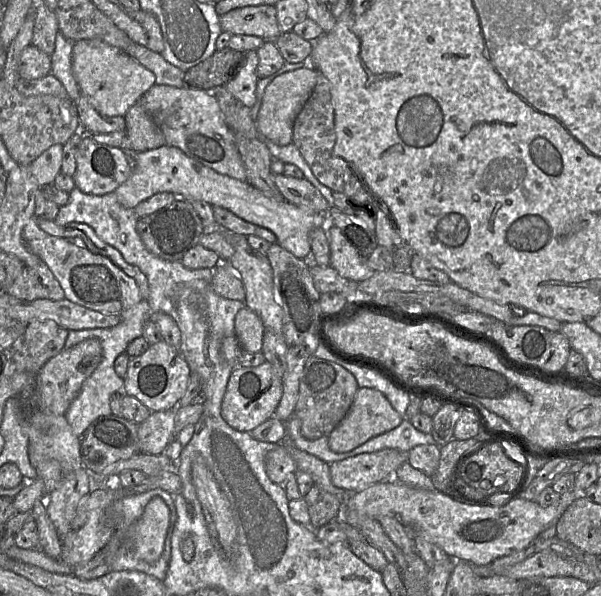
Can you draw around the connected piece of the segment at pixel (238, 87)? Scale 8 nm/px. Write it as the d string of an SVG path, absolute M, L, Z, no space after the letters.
M256 51L245 53L245 64L237 76L230 81L226 89L244 106L252 109L256 103L256 89L259 78L256 71L259 59Z

